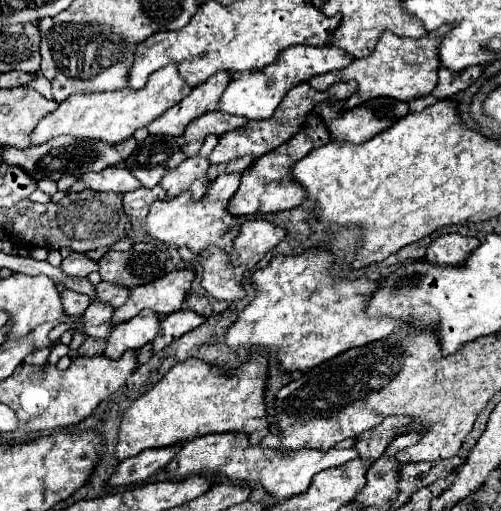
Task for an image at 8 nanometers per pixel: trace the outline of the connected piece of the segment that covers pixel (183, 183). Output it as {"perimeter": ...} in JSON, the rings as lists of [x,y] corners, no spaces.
{"perimeter":[[[210,134],[206,138],[202,150],[196,156],[186,158],[178,168],[174,168],[172,172],[166,172],[166,176],[160,184],[162,184],[162,188],[166,188],[168,198],[174,198],[184,190],[190,190],[196,200],[200,196],[204,196],[204,192],[208,190],[208,184],[210,184],[208,182],[208,168],[210,168],[208,156],[216,144],[218,144],[218,136]]]}

